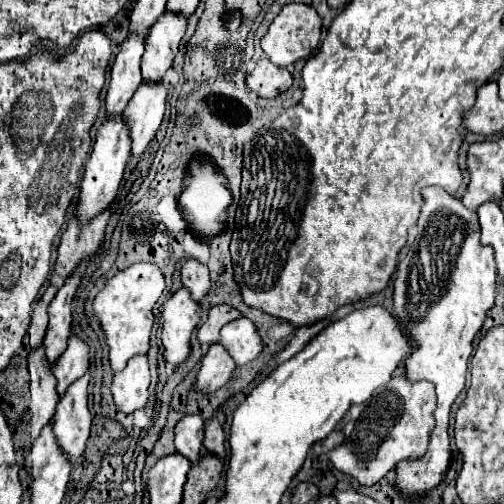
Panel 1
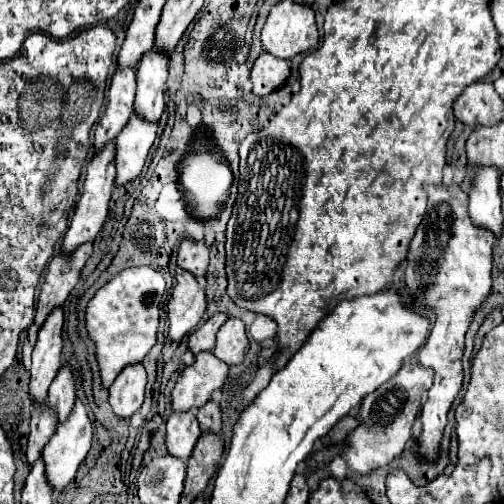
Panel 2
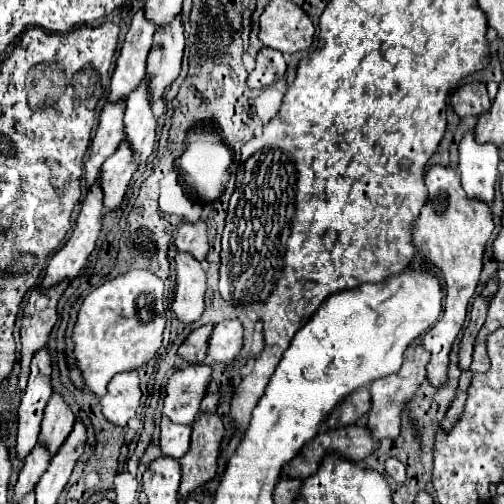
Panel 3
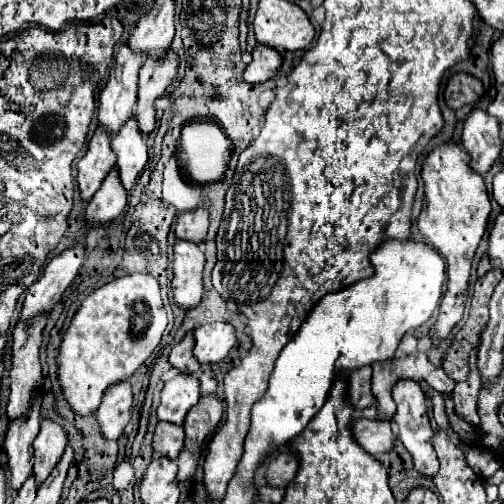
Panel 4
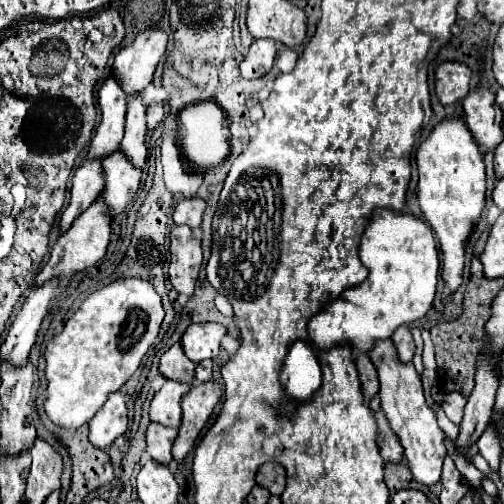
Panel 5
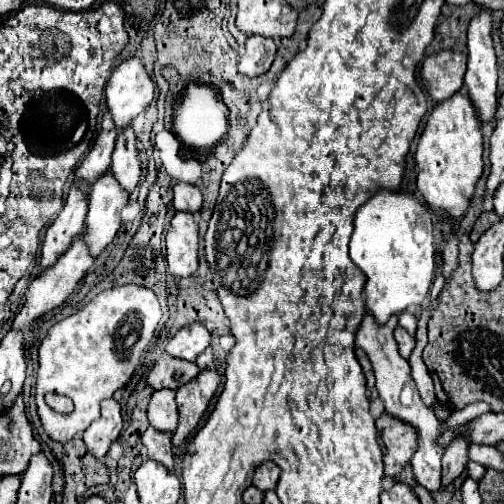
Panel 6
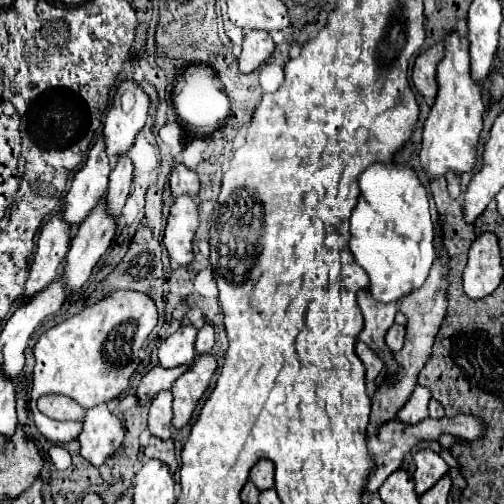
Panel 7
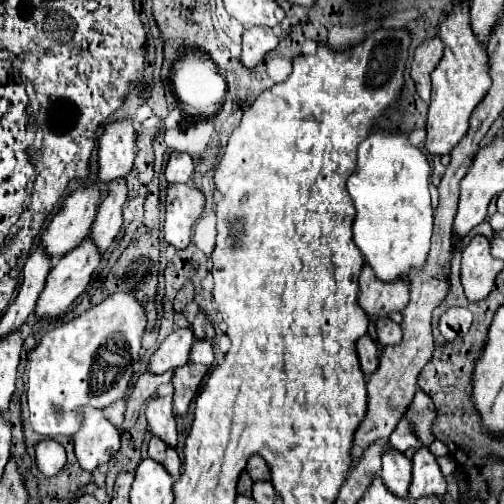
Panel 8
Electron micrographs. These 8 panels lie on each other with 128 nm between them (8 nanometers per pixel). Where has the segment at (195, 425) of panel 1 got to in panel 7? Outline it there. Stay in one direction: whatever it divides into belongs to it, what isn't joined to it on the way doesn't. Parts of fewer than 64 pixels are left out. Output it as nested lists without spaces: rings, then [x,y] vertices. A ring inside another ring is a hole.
[[[156,436],[150,438],[150,444],[146,446],[144,450],[146,458],[156,458],[156,460],[162,460],[170,472],[174,474],[176,468],[178,468],[178,460],[176,460],[176,448],[174,448],[174,442],[172,440],[160,440]]]

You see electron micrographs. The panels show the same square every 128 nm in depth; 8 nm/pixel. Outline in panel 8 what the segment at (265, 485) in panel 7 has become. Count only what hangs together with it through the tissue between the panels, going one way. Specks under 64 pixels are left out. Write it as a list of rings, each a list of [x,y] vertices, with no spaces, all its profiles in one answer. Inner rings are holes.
[[[254,454],[248,458],[248,464],[246,464],[246,472],[250,474],[252,480],[270,480],[270,470],[264,462],[262,456]]]

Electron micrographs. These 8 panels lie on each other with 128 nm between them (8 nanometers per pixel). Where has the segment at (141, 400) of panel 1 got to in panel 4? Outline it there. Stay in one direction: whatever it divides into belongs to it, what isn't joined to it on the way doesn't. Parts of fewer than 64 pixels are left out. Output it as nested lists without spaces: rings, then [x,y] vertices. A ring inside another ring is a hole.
[[[130,382],[114,384],[106,394],[96,410],[96,418],[100,424],[100,432],[106,440],[118,440],[124,432],[124,426],[130,420],[130,406],[132,406],[132,386]]]

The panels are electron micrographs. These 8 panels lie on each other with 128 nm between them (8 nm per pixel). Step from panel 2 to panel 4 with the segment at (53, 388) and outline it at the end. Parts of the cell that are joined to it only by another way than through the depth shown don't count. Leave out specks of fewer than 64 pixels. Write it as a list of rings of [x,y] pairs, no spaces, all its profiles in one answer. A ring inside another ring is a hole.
[[[42,420],[40,434],[34,440],[34,472],[32,472],[32,476],[36,480],[36,486],[40,486],[50,476],[50,472],[62,458],[66,444],[68,444],[68,440],[66,440],[64,428],[52,420]]]

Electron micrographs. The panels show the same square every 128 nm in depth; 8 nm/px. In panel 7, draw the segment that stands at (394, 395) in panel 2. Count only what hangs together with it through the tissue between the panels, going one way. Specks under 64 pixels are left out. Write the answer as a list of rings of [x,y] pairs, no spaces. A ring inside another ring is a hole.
[[[394,324],[394,326],[390,326],[390,330],[386,332],[386,346],[392,350],[392,352],[398,352],[400,348],[402,348],[402,344],[404,344],[404,334],[406,334],[406,330],[404,330],[404,326],[400,326],[400,324]]]

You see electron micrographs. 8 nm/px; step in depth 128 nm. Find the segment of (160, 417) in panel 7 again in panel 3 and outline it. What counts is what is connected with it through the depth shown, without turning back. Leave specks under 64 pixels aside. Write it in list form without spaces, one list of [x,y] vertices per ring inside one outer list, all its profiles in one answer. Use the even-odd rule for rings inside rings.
[[[194,364],[194,366],[186,366],[184,370],[176,370],[166,384],[166,398],[164,398],[162,414],[168,416],[172,422],[192,424],[192,420],[196,420],[200,412],[200,402],[204,398],[204,392],[210,380],[212,380],[212,370],[206,364]]]

